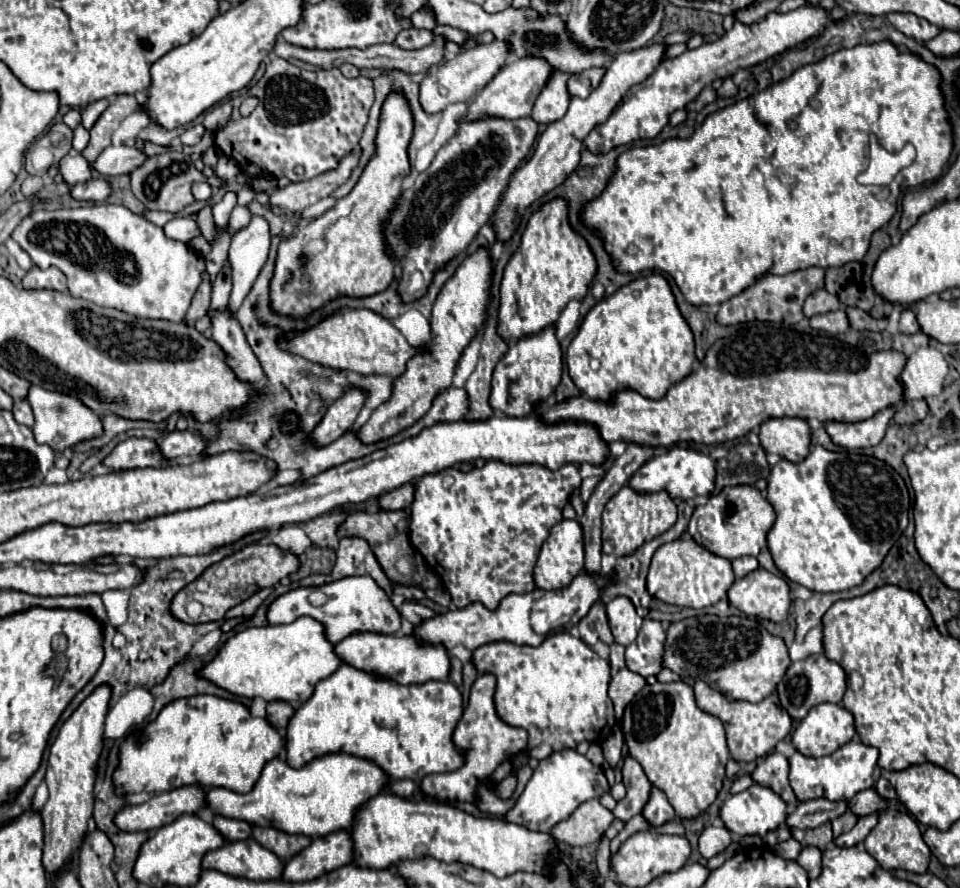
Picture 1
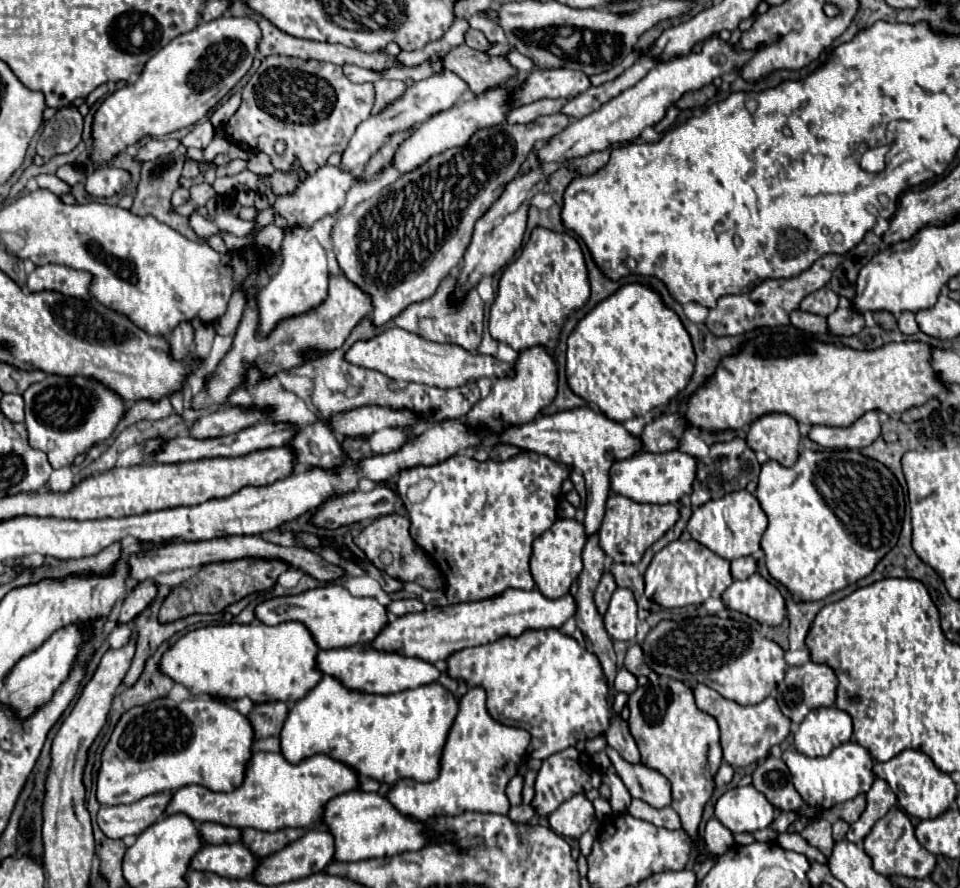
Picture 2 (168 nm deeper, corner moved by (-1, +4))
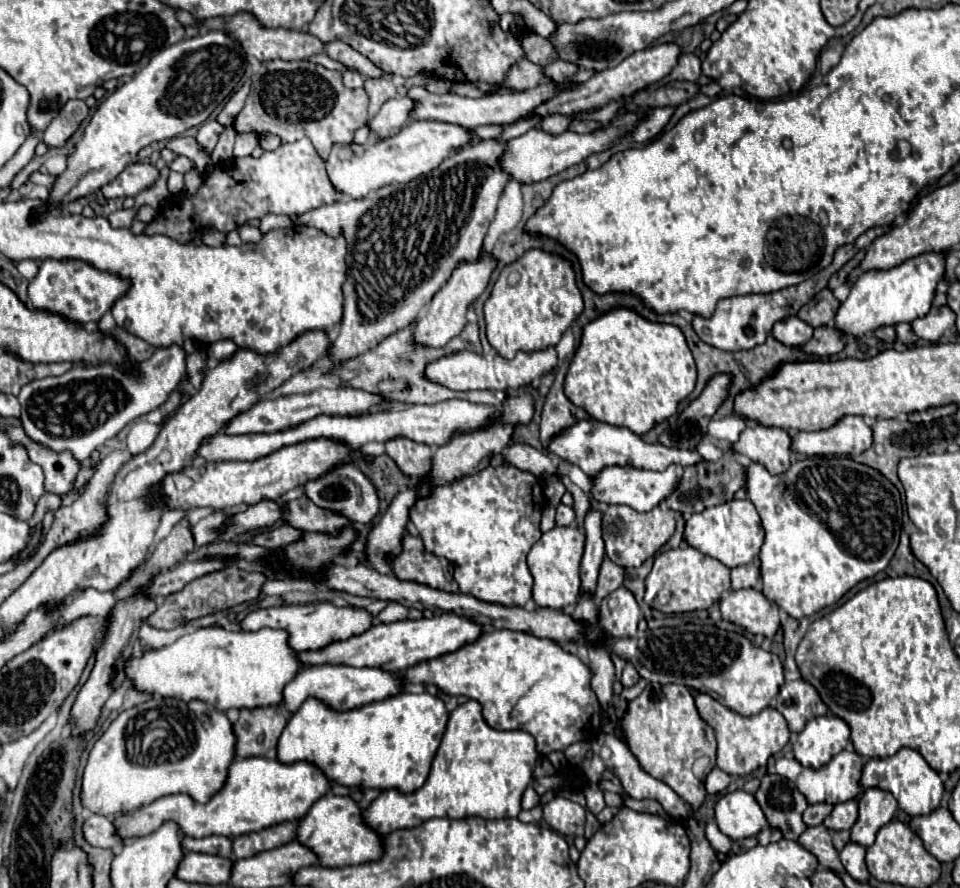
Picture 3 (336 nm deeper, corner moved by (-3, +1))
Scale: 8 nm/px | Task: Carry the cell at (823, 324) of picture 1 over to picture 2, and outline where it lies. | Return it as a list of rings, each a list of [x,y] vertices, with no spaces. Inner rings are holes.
[[[793,311],[791,313],[791,323],[797,327],[797,329],[803,329],[807,333],[827,333],[827,319],[825,317],[819,317],[819,315],[813,315],[813,313],[807,313],[807,311]]]

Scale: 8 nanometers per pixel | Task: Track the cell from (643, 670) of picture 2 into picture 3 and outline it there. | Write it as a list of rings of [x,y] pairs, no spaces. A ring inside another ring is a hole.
[[[627,662],[625,670],[623,670],[623,676],[621,676],[621,684],[623,684],[623,688],[635,686],[635,684],[637,684],[637,680],[639,680],[639,674],[637,674],[637,670],[633,668],[633,664],[629,664],[629,662]]]

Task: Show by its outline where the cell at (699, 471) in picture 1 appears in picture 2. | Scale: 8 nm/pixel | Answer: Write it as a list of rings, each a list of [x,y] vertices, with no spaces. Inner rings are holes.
[[[675,449],[669,453],[637,453],[629,459],[613,463],[609,475],[613,491],[637,503],[677,503],[683,495],[691,495],[695,469],[697,459]]]

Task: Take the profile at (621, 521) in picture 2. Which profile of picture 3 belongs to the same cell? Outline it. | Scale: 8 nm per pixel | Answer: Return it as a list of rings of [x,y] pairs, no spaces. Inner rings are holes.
[[[609,506],[609,510],[603,514],[603,540],[605,540],[605,552],[607,556],[619,564],[621,568],[637,568],[647,558],[651,558],[675,532],[675,518],[673,510],[661,506],[655,506],[649,512],[637,512],[629,506]]]

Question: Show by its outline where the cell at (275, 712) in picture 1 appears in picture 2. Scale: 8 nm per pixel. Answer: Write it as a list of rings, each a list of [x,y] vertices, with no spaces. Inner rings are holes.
[[[271,701],[271,703],[259,703],[253,707],[249,713],[249,721],[255,729],[255,739],[263,739],[269,735],[279,735],[281,727],[287,719],[287,705],[281,701]]]

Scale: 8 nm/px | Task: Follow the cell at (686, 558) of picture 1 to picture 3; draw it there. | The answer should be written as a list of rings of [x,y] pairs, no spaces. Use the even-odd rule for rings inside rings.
[[[685,546],[659,554],[653,562],[653,570],[645,580],[645,586],[647,586],[645,602],[651,608],[663,614],[679,614],[679,612],[705,610],[713,606],[721,598],[721,594],[731,588],[731,580],[729,568],[725,564],[721,564],[711,556],[705,556],[697,548]]]

